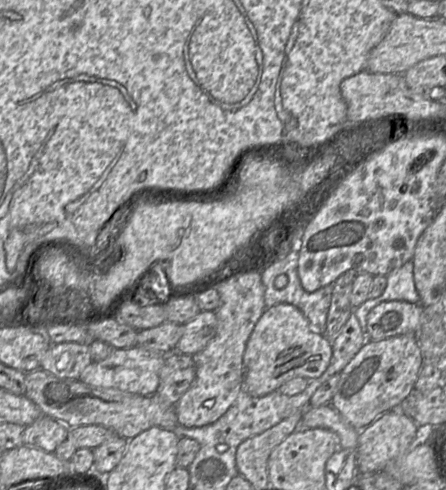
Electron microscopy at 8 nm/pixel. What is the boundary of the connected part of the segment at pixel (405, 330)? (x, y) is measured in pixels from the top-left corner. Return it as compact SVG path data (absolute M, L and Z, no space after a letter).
M380 297L368 299L355 308L367 341L383 339L402 334L418 334L422 326L424 307L406 301L385 301L378 305Z

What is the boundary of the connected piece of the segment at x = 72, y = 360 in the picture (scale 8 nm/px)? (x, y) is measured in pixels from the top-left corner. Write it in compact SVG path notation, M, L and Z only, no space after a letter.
M64 342L51 345L40 368L60 378L79 379L92 362L89 344Z

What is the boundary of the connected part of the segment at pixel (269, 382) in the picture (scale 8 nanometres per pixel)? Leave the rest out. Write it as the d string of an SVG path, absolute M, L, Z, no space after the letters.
M289 303L276 304L265 309L246 343L244 389L254 397L261 397L297 376L308 380L318 378L329 366L331 358L332 342L312 329L300 309Z

